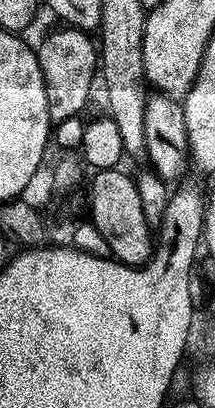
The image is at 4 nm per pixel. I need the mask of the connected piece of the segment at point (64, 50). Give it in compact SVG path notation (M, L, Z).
M74 28L53 30L41 43L36 43L35 53L39 60L39 68L43 72L47 104L49 105L49 121L56 124L68 117L82 113L89 102L89 93L93 90L93 77L99 74L99 50L88 33Z

